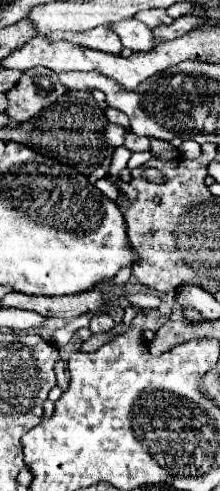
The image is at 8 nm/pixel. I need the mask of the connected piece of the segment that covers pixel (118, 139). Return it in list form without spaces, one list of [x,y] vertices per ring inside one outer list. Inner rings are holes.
[[[109,124],[109,126],[107,126],[105,138],[107,138],[107,142],[109,142],[111,146],[121,146],[121,144],[123,144],[123,136],[125,136],[125,128],[115,126],[115,124]]]

